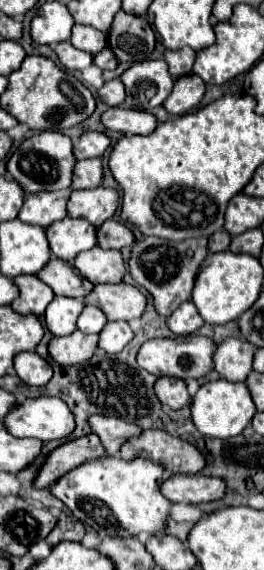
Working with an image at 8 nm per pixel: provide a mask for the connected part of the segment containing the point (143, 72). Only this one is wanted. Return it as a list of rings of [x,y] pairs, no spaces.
[[[158,59],[158,61],[140,61],[140,63],[134,63],[132,67],[128,67],[122,75],[120,75],[120,81],[124,83],[126,87],[126,93],[128,97],[134,95],[134,89],[136,89],[136,83],[140,81],[150,81],[156,85],[156,95],[142,105],[142,109],[150,111],[154,109],[156,105],[162,105],[162,101],[170,95],[172,91],[172,77],[168,73],[168,65]]]

